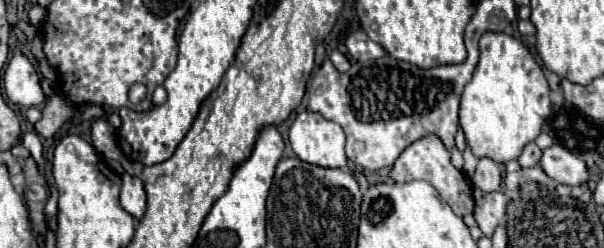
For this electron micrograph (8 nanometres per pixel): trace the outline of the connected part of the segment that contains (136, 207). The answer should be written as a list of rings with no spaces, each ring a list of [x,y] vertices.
[[[122,175],[122,189],[120,189],[120,205],[126,213],[130,213],[134,219],[142,219],[146,211],[146,191],[138,177]]]

